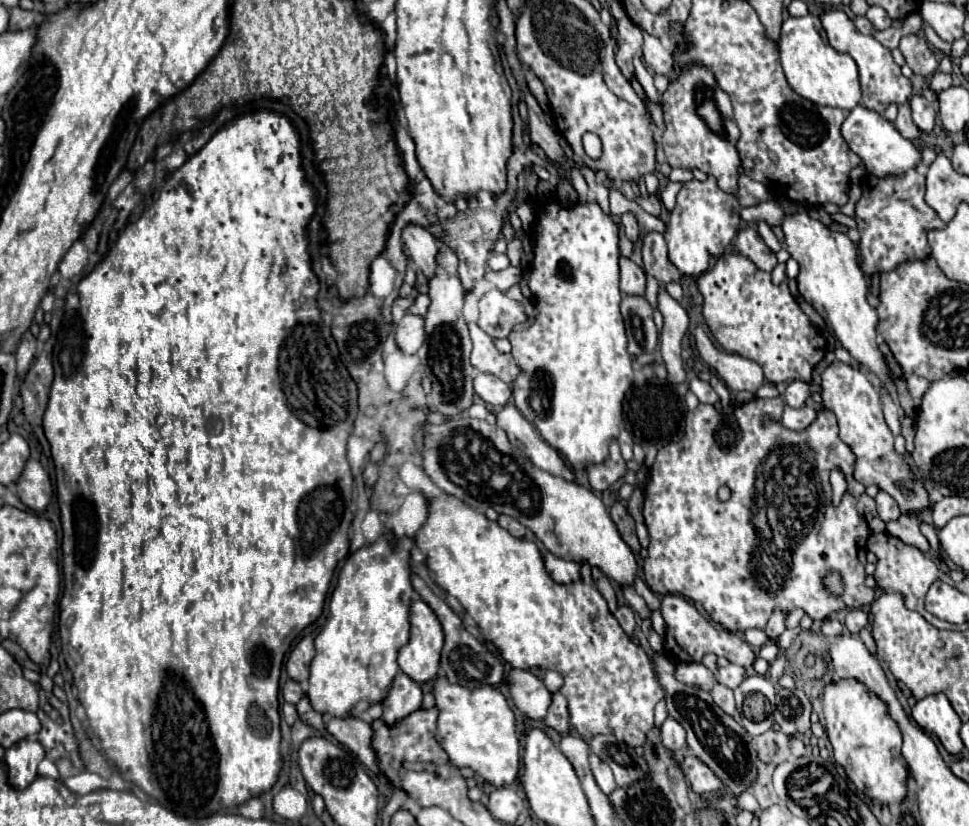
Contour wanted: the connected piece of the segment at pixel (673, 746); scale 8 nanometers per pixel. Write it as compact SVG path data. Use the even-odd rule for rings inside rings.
M667 717L665 723L661 725L661 737L665 741L665 745L669 745L671 751L679 751L685 747L687 743L687 733L681 727L681 723L673 717Z

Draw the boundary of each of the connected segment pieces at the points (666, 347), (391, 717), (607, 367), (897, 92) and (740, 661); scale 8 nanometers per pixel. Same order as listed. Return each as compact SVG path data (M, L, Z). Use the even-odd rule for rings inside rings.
M659 285L659 311L663 313L665 319L659 345L663 361L669 371L669 381L683 383L687 379L687 371L685 371L685 361L681 359L681 339L689 327L689 315L685 307L681 307L667 293L665 285Z
M399 671L397 677L393 679L393 685L389 687L387 697L383 699L383 721L387 725L393 725L393 721L407 717L409 713L413 713L413 709L419 707L421 707L421 687L403 671Z
M557 201L547 203L539 213L537 213L537 223L535 223L535 259L533 259L533 267L531 267L531 275L529 275L529 289L535 297L535 309L537 309L537 317L533 321L533 325L525 331L511 331L509 333L509 343L513 345L513 359L517 361L521 373L519 377L513 381L513 401L517 405L517 409L523 413L523 417L533 423L541 437L555 447L563 457L567 457L567 461L573 465L573 469L583 469L587 463L601 463L607 457L607 447L609 441L613 437L619 435L619 427L621 427L621 415L623 415L623 397L627 393L627 389L633 383L633 367L631 367L631 355L627 353L627 335L625 335L625 323L619 311L621 305L621 291L619 291L619 225L611 219L611 215L603 213L603 209L599 207L597 201L579 201L575 207L567 209Z
M829 11L821 15L821 23L827 31L827 39L831 47L839 53L847 53L853 57L853 61L859 67L859 79L863 89L863 105L875 113L883 113L891 103L907 103L913 95L913 83L911 79L903 77L899 65L895 65L891 51L883 47L873 35L863 35L855 29L853 21L843 11Z
M663 595L661 601L661 615L667 623L667 651L677 661L701 661L705 653L715 653L717 657L725 657L731 663L737 663L741 667L751 667L755 661L755 655L747 641L723 627L717 627L709 619L705 619L687 599L681 595Z

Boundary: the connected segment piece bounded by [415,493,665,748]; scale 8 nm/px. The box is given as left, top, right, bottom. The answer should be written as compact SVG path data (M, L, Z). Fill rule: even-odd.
M443 493L439 499L435 499L433 503L429 503L429 519L427 523L417 531L417 537L415 537L415 543L417 547L427 555L427 565L431 571L435 571L437 575L437 583L449 593L449 595L455 595L459 599L459 603L465 607L465 611L469 611L469 615L475 619L475 623L479 625L485 641L493 643L499 651L501 651L501 657L513 665L513 667L519 667L519 669L531 669L531 667L537 667L537 669L553 669L557 673L561 673L561 677L565 679L563 687L559 689L565 697L567 697L567 703L569 703L569 723L571 727L581 735L581 737L593 737L597 733L603 733L603 729L609 729L617 739L625 741L629 747L643 746L647 733L654 726L654 709L657 703L665 697L665 689L663 685L659 683L655 671L653 671L653 665L647 657L647 653L635 645L627 633L621 629L621 625L617 623L617 619L609 613L607 609L607 601L603 599L603 595L589 583L585 583L583 579L575 581L575 583L569 583L569 585L563 585L563 583L557 583L549 577L549 573L545 571L545 565L543 565L543 557L541 557L541 551L537 547L535 541L527 541L527 539L517 539L513 537L509 531L501 529L495 521L489 521L483 513L477 513L475 509L469 509L467 505L461 505L461 501L457 501L455 497L449 497L447 493Z

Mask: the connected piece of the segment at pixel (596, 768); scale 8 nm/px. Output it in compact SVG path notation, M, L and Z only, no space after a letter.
M589 755L589 763L591 763L591 771L595 775L595 781L599 785L599 789L609 795L617 785L615 785L615 779L613 779L613 773L609 769L609 765L605 765L597 755Z

